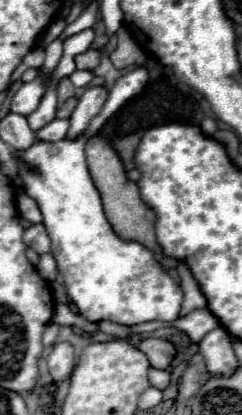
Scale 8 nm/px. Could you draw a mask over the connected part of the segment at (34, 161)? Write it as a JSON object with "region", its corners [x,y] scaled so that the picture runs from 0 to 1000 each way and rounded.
{"region":[[[566,159],[483,193],[426,265],[376,289],[351,328],[318,337],[145,342],[87,376],[95,390],[79,419],[95,424],[103,463],[161,492],[178,540],[219,583],[211,612],[260,665],[277,708],[318,733],[335,761],[376,776],[450,771],[517,786],[624,771],[715,776],[731,771],[756,728],[748,689],[640,627],[632,607],[574,593],[574,583],[508,583],[508,573],[459,554],[459,540],[426,516],[409,463],[376,439],[343,366],[360,333],[384,328],[533,236],[574,227],[599,202],[607,169],[599,159]]]}

